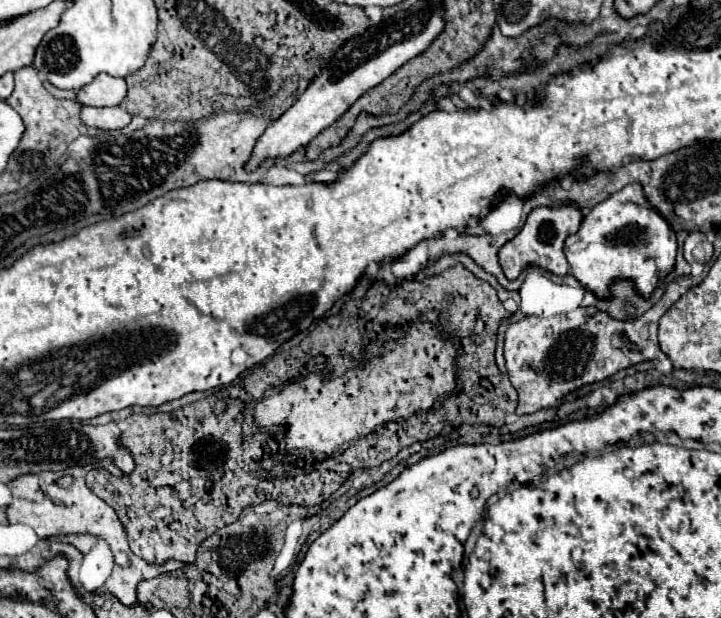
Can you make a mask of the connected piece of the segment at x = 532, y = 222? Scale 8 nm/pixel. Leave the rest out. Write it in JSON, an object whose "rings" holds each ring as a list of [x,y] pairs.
{"rings":[[[563,203],[559,207],[533,209],[527,215],[523,229],[499,249],[499,261],[501,261],[501,267],[505,269],[505,275],[509,279],[515,279],[519,275],[519,269],[525,269],[527,265],[537,265],[555,275],[565,275],[569,271],[569,263],[563,253],[563,243],[571,233],[577,233],[581,219],[583,219],[583,213],[573,203]]]}

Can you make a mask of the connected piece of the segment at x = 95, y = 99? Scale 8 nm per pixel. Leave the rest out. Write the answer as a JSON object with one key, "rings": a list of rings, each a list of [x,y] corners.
{"rings":[[[97,75],[97,79],[77,91],[81,105],[93,107],[115,107],[127,97],[127,81],[111,75]]]}

